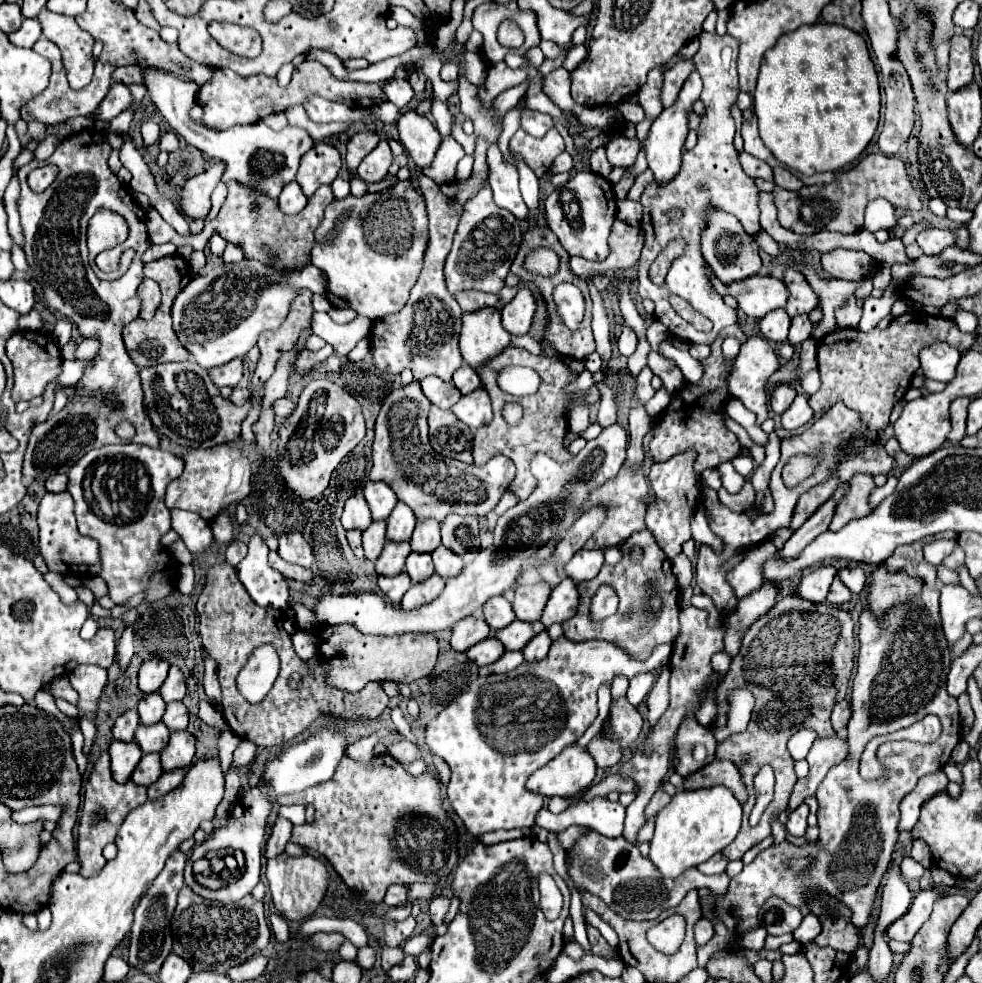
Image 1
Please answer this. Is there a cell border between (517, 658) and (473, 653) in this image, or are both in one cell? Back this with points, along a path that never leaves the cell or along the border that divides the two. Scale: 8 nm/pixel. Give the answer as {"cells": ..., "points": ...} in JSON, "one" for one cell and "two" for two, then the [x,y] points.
{"cells":"two","points":[[479,667],[493,664],[506,651]]}

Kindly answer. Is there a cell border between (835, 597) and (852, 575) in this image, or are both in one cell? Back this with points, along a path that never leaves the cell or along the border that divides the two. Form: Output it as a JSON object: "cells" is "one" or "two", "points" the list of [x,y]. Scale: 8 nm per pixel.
{"cells":"two","points":[[837,577],[840,577],[840,580],[842,580],[842,582],[853,592],[853,595],[855,597]]}

